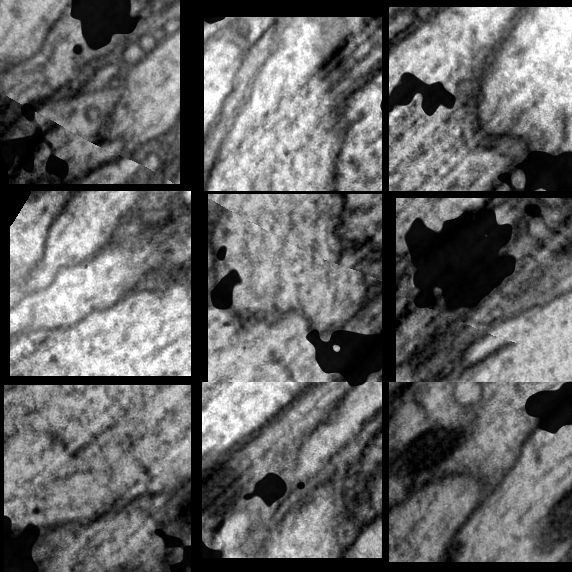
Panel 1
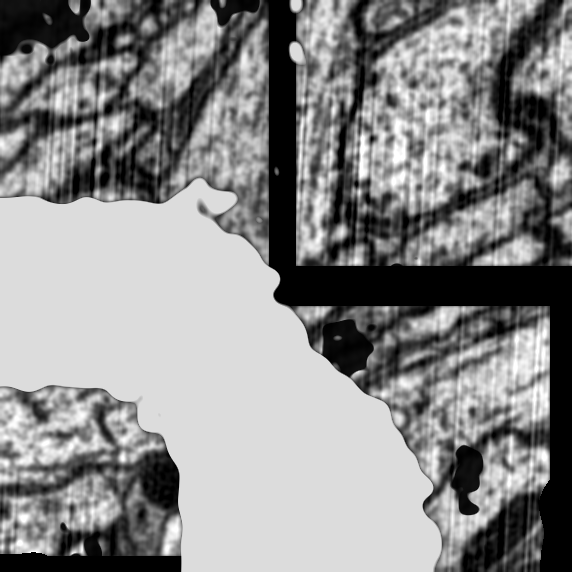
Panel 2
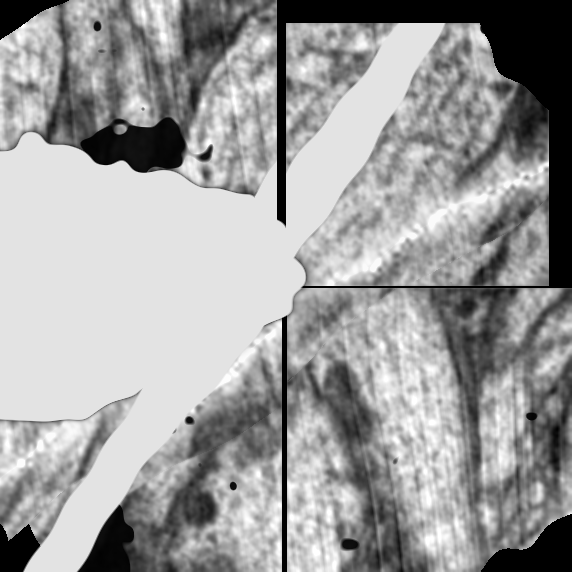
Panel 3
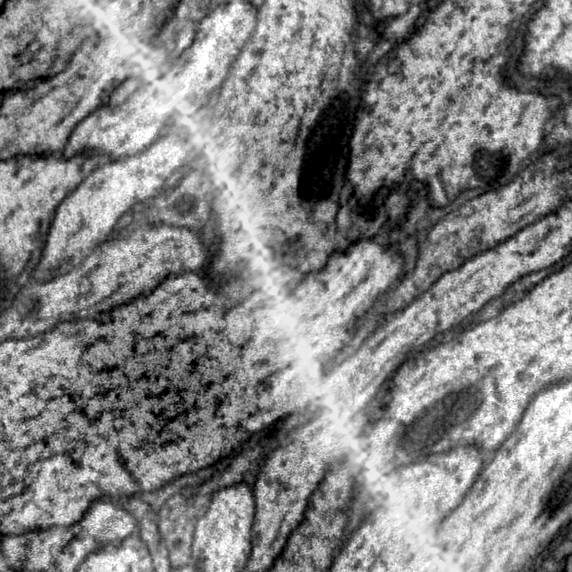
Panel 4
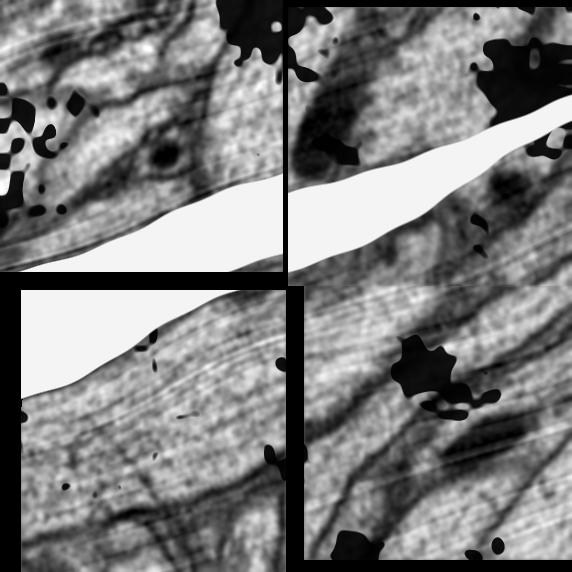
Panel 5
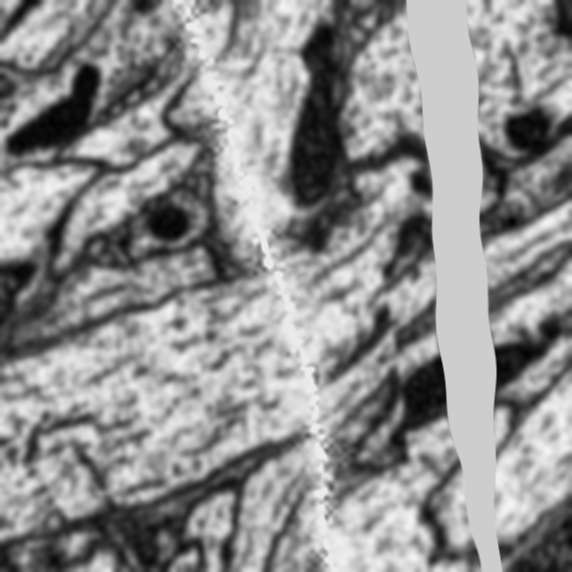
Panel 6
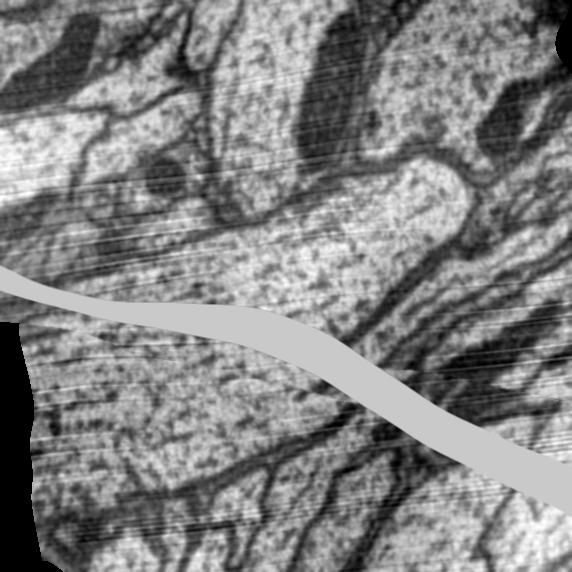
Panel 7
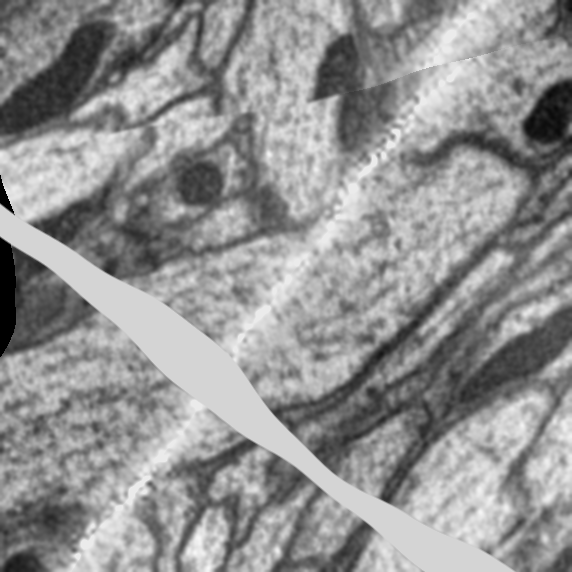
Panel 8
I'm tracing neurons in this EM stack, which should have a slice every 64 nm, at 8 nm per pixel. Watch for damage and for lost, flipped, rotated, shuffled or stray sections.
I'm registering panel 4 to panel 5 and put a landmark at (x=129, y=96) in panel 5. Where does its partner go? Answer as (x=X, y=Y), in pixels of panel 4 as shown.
(x=147, y=142)

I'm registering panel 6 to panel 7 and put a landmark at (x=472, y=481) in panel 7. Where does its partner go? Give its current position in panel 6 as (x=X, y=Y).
(x=426, y=438)

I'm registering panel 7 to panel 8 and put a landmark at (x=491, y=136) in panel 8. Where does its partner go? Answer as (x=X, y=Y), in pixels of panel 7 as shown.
(x=448, y=140)

